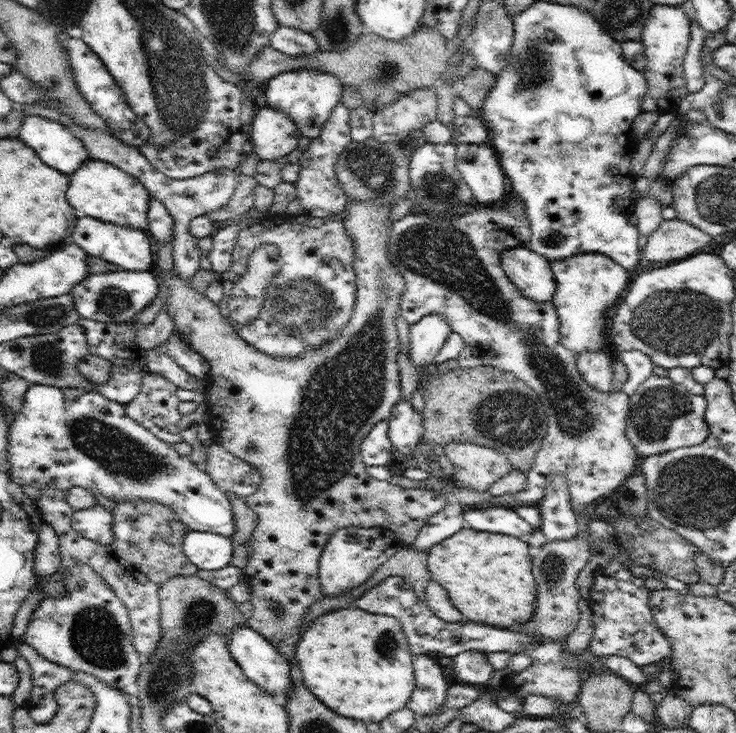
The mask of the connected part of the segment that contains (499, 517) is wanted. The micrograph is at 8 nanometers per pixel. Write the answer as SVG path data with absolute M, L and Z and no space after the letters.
M496 505L490 506L488 509L470 509L463 515L466 526L470 526L470 528L512 534L522 540L526 540L537 530L520 517L515 507Z

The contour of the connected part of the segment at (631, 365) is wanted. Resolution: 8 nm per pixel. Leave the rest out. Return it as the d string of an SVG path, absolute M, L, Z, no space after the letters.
M639 350L622 351L620 359L628 370L628 379L619 390L630 397L653 373L655 364L650 355Z

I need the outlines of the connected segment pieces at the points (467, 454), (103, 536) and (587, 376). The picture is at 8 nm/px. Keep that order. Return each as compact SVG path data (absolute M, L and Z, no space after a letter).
M450 442L444 448L444 455L454 465L452 480L460 488L488 491L493 482L513 469L505 454L487 446Z
M96 503L92 508L77 510L71 523L78 534L106 546L113 544L113 511L104 506Z
M601 350L598 352L580 353L577 358L577 367L582 378L602 393L612 393L615 385L612 383L612 359Z

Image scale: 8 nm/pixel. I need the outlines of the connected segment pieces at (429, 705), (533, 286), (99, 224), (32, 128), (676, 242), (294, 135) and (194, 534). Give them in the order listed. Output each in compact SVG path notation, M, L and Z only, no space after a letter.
M428 655L413 656L415 685L407 707L418 715L436 716L442 712L448 694L444 670L435 658Z
M526 247L504 249L501 267L518 290L532 302L553 300L557 287L551 262Z
M84 216L77 219L70 242L80 246L88 255L117 264L119 268L124 270L148 271L155 269L155 245L150 235L140 229L116 226L111 222Z
M25 116L18 139L30 146L47 166L64 175L76 173L89 160L88 150L70 129L40 116Z
M675 217L663 220L660 226L647 237L641 257L652 262L680 261L695 255L711 242L712 237L689 222Z
M266 103L256 112L249 137L249 147L260 160L276 161L297 148L302 134L284 112Z
M192 531L183 540L183 549L192 564L202 570L220 570L231 564L232 538L206 531Z

